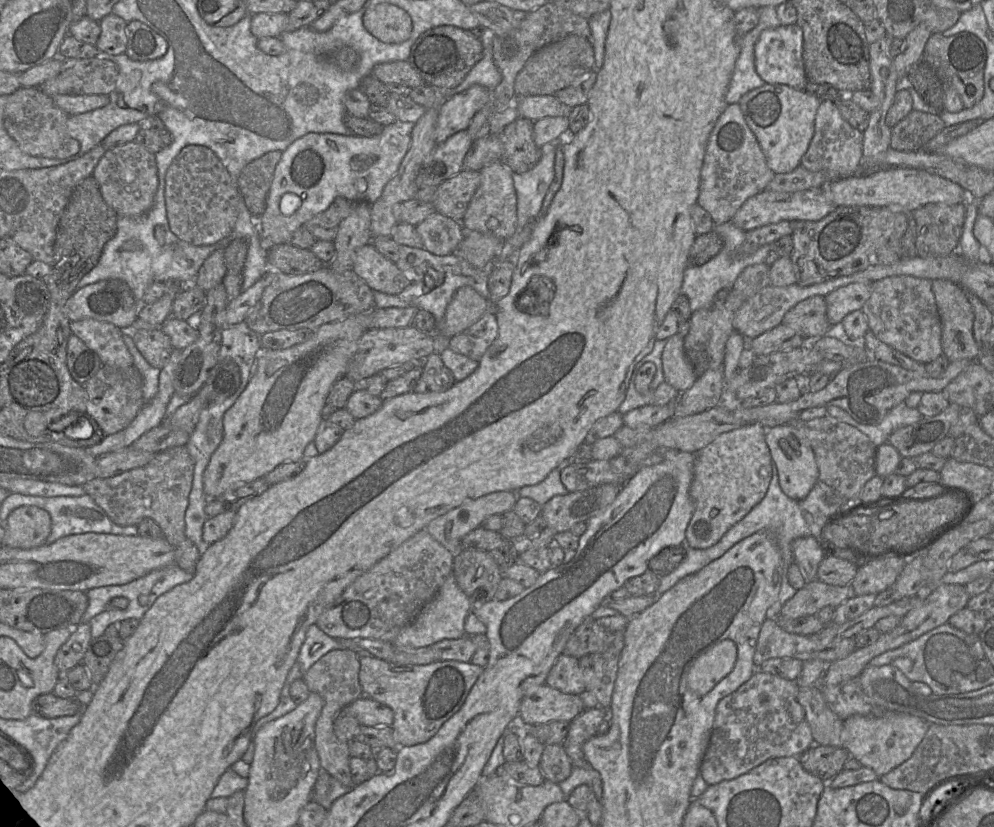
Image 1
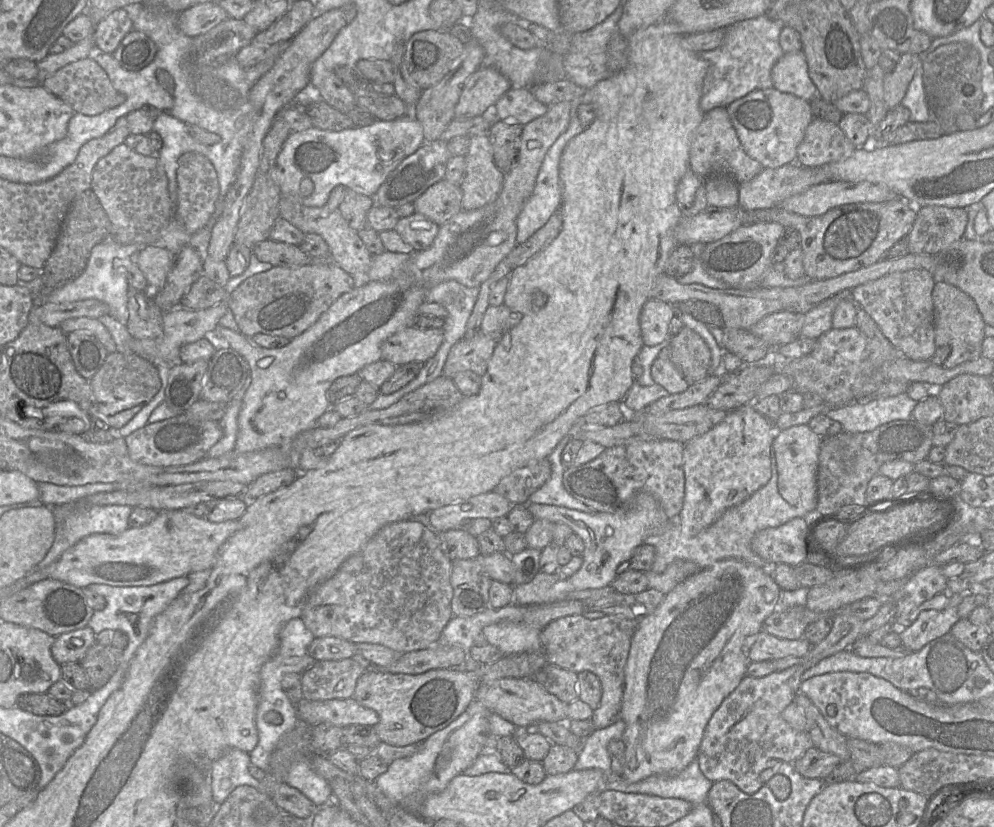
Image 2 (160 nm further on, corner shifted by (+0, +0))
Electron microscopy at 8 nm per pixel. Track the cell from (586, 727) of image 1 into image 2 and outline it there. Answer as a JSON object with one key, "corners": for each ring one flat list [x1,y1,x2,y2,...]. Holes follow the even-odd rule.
{"corners":[[570,615,550,622,541,630,542,650,548,663,577,674,589,671,599,678,602,698,591,716,596,729,607,727,620,719,625,666,637,625,638,621,615,615,593,620,584,615]]}

